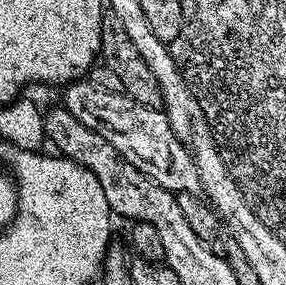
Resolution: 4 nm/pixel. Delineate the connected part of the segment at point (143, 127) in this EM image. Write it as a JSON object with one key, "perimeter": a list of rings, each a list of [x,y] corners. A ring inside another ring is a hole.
{"perimeter":[[[90,78],[73,81],[65,85],[66,100],[64,107],[76,119],[84,122],[88,130],[96,130],[100,138],[108,138],[116,150],[136,170],[140,170],[148,178],[152,178],[169,192],[198,192],[198,171],[190,151],[176,138],[172,126],[168,122],[165,111],[161,107],[136,102],[125,92],[113,92],[95,84]]]}

